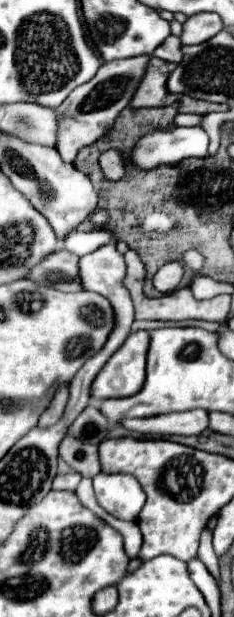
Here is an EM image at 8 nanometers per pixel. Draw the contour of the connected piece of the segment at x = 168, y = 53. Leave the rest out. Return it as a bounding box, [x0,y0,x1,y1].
[153,36,181,62]

